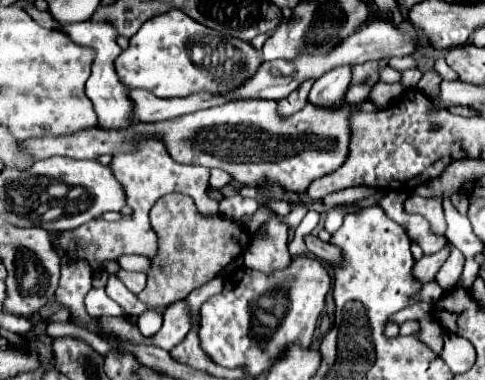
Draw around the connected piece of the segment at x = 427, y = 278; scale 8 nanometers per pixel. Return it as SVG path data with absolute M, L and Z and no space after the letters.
M448 246L442 248L438 254L422 256L422 260L418 260L418 262L414 264L412 276L414 276L420 284L432 282L432 280L436 278L436 272L440 270L440 266L446 262L446 258L448 258Z

